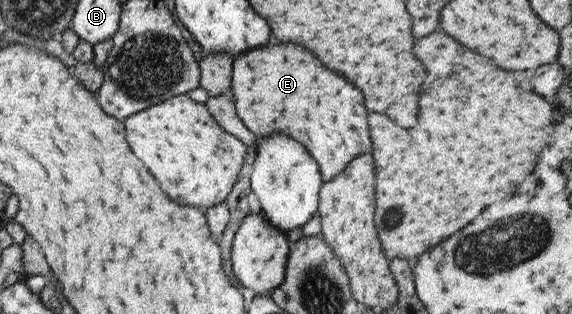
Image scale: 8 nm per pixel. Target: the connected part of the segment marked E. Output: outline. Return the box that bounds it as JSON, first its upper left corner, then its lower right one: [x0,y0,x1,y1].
[229,45,371,183]

